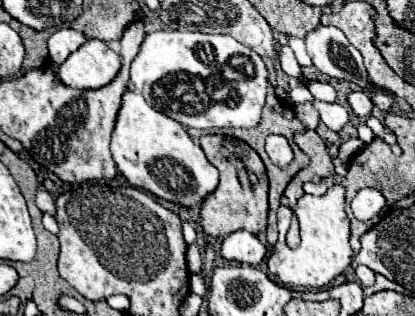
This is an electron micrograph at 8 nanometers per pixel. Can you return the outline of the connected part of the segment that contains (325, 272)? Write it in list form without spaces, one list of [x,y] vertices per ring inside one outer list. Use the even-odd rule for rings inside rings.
[[[333,187],[325,195],[303,195],[295,209],[291,211],[301,225],[301,245],[297,249],[287,247],[285,235],[289,229],[289,209],[281,205],[277,209],[279,219],[279,241],[275,243],[275,253],[267,259],[269,273],[273,273],[281,283],[289,287],[301,287],[301,289],[321,289],[329,285],[337,275],[345,273],[349,269],[349,263],[353,261],[355,251],[349,245],[349,219],[343,209],[345,203],[345,191],[343,187]]]

